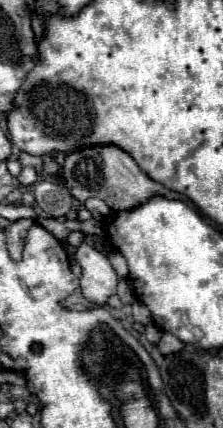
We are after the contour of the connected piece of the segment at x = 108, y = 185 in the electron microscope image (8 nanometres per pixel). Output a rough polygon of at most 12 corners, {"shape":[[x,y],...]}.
{"shape":[[116,145],[68,153],[72,197],[134,209],[156,193],[186,201],[152,181]]}

